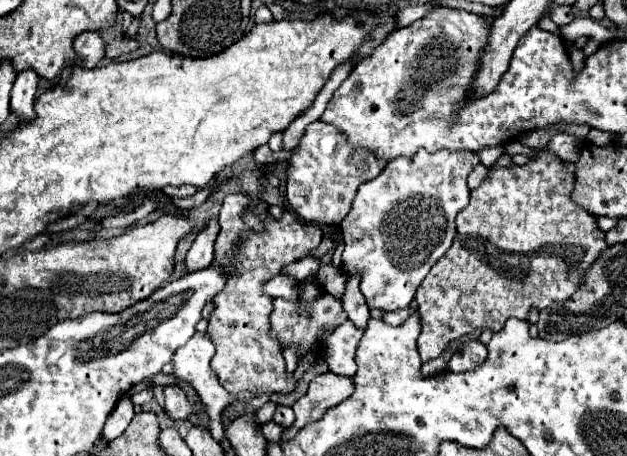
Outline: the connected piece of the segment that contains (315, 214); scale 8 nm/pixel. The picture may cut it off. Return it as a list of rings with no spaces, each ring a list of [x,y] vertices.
[[[311,122],[293,156],[289,158],[285,198],[293,212],[311,224],[341,224],[347,210],[351,208],[351,198],[361,182],[367,182],[383,172],[387,162],[379,162],[369,150],[359,150],[349,144],[347,136],[327,122]]]

